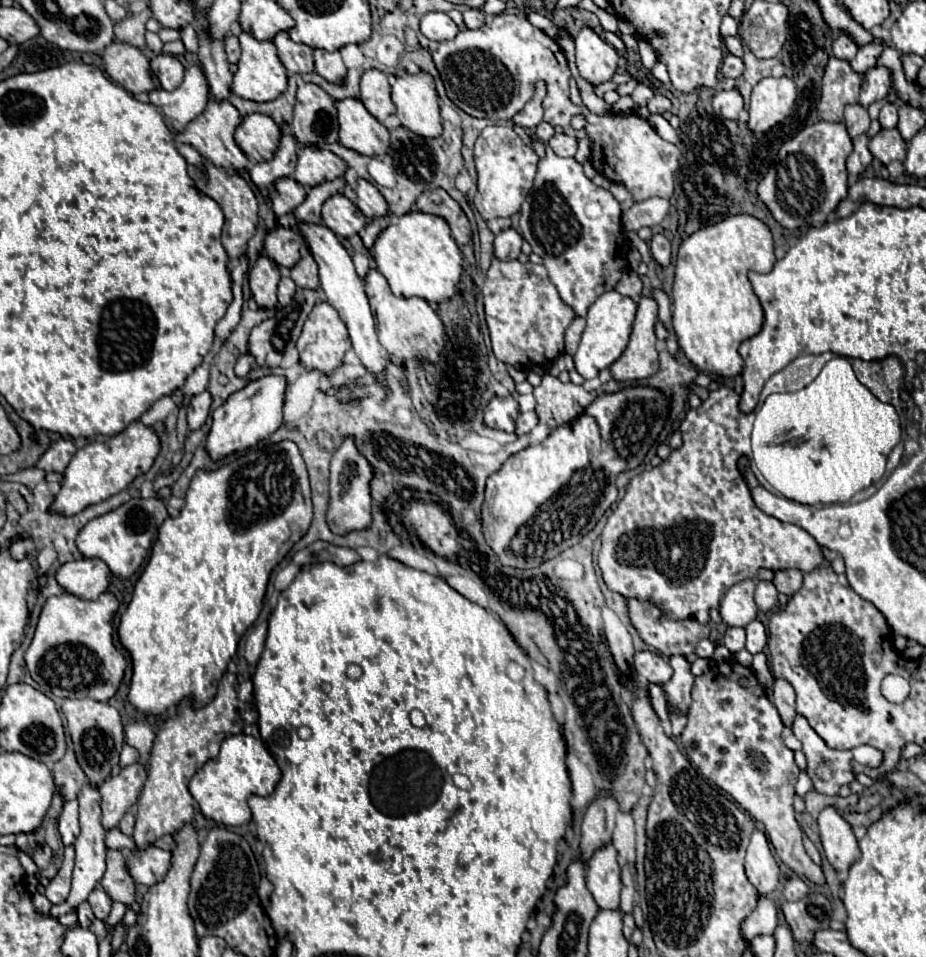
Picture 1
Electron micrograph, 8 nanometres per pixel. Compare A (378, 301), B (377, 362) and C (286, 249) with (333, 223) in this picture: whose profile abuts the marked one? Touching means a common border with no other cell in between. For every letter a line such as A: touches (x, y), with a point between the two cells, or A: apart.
A: apart
B: touches (329, 229)
C: apart

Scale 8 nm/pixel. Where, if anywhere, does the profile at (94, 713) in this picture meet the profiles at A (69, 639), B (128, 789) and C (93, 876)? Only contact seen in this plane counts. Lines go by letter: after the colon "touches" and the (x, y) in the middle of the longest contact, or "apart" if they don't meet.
A: touches (86, 697)
B: touches (104, 781)
C: touches (92, 786)

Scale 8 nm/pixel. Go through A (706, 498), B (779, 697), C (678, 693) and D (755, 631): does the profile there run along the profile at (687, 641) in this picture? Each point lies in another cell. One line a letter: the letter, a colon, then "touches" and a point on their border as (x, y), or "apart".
A: touches (665, 613)
B: apart
C: touches (679, 655)
D: apart

